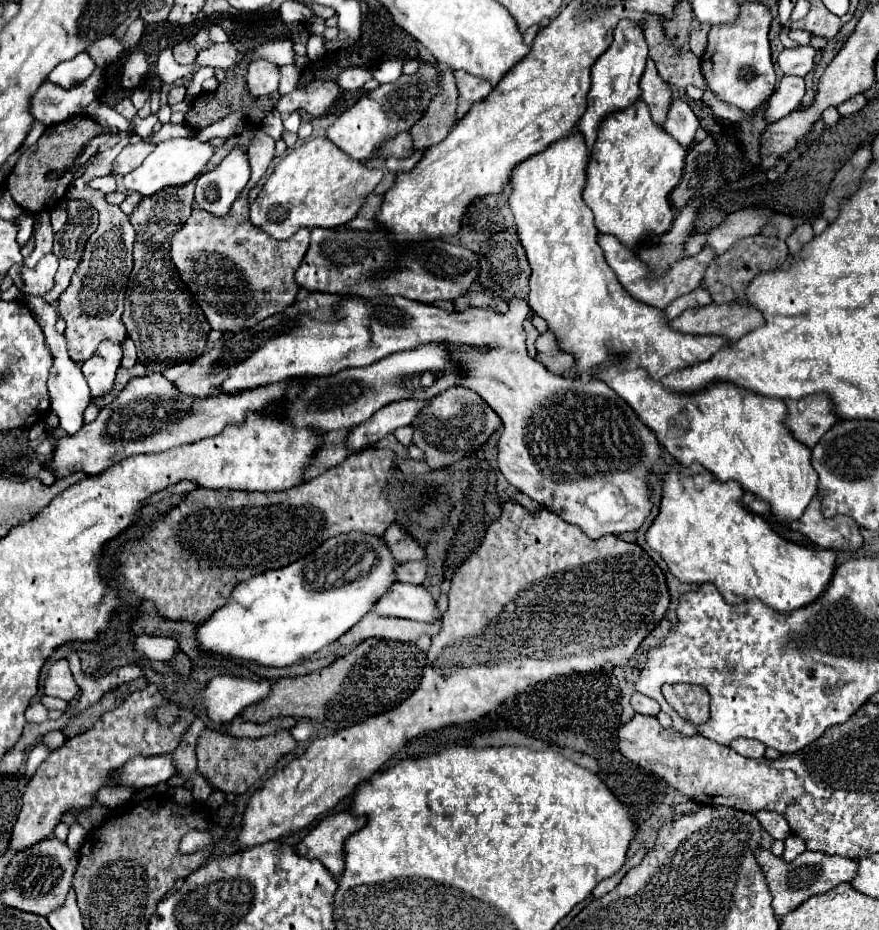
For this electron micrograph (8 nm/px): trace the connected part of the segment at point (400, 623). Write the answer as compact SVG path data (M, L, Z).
M366 614L358 624L354 624L338 640L338 644L350 646L366 638L382 638L382 640L398 640L398 642L416 644L422 634L436 636L440 628L442 628L442 618L436 618L432 622L412 622L404 618L384 618L376 614Z

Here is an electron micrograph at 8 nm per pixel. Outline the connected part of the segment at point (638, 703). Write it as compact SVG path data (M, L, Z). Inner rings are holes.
M636 692L634 696L632 696L630 704L632 704L634 712L638 712L638 714L648 714L648 716L656 716L656 714L660 712L660 704L658 704L656 700L652 700L652 698L644 696L644 694L638 694L638 692Z

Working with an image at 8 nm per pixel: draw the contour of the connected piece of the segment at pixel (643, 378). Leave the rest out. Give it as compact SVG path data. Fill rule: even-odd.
M572 130L566 138L552 142L544 152L526 158L516 164L510 176L512 194L508 206L516 218L516 228L520 242L530 258L530 294L528 304L538 316L548 322L548 328L558 336L560 348L572 352L578 360L578 372L588 372L594 378L604 380L616 394L620 394L640 416L646 426L656 430L660 444L682 464L690 466L698 462L718 480L736 480L742 490L752 492L760 500L770 504L770 514L780 522L800 520L810 500L816 494L818 474L810 462L810 448L794 440L788 428L784 426L786 404L776 398L760 398L756 394L744 394L736 386L708 386L704 394L678 396L668 394L658 382L662 376L692 366L696 362L708 360L716 354L726 342L722 338L696 338L690 334L676 334L668 330L668 320L660 314L658 308L634 300L612 274L610 266L604 260L604 254L596 242L598 230L594 226L592 210L582 200L582 190L586 186L586 164L588 164L588 146L580 130ZM624 354L626 360L620 360L616 368L598 368L608 356Z

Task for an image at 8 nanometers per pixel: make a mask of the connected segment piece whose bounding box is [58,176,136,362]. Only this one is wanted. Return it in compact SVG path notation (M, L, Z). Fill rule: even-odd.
M84 176L76 178L70 184L66 198L68 196L86 198L100 214L100 224L86 242L82 260L78 268L74 270L72 282L58 300L58 312L62 320L66 322L64 336L68 344L68 354L74 362L84 362L94 354L98 342L102 340L122 342L126 336L126 328L120 316L124 310L124 294L128 288L128 276L132 272L132 242L134 242L136 232L128 216L118 206L108 204L104 196L100 196L98 190L92 190L88 184L84 184Z

